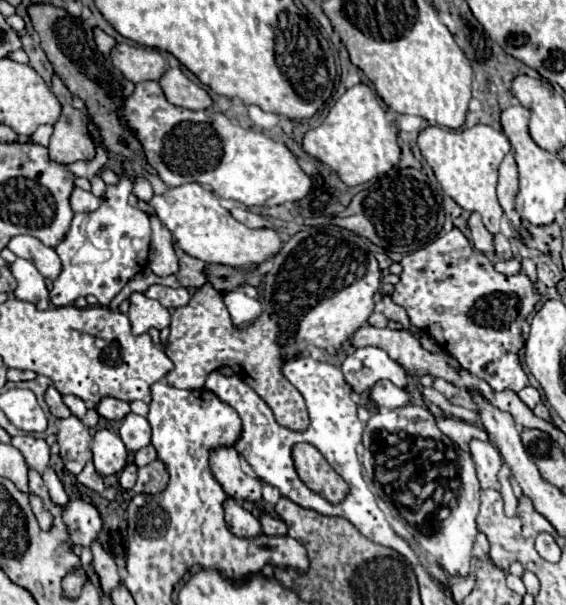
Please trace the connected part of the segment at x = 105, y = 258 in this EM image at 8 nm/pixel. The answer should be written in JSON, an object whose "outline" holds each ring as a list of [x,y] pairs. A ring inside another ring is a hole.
{"outline":[[[120,176],[116,186],[108,186],[106,198],[96,212],[74,214],[66,240],[56,246],[56,252],[62,260],[62,274],[54,280],[54,288],[50,292],[50,302],[54,306],[70,306],[76,302],[76,298],[88,294],[96,296],[100,306],[108,306],[124,284],[146,266],[150,220],[146,212],[128,204],[130,194],[132,180]]]}

